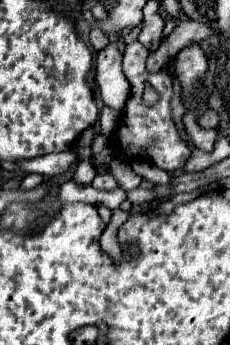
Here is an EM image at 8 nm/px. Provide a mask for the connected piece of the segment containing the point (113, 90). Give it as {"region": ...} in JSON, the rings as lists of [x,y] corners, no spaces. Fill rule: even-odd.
{"region":[[[109,43],[109,47],[97,53],[95,71],[101,101],[113,109],[123,109],[129,99],[131,85],[121,69],[121,53],[117,49],[117,43]]]}

